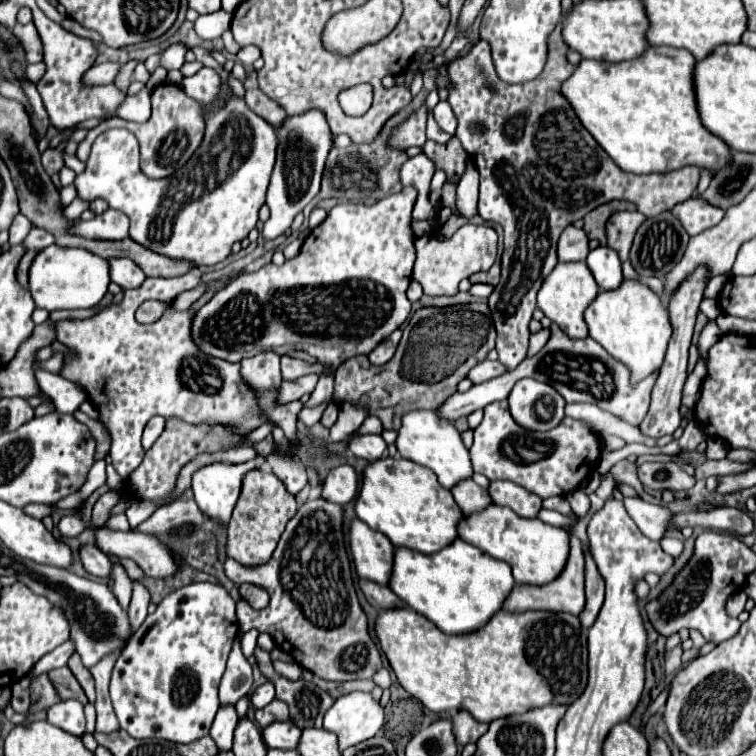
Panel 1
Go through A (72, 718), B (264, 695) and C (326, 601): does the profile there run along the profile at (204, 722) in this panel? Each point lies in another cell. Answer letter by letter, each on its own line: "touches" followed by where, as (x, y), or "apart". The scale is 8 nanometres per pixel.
A: apart
B: apart
C: touches (236, 618)

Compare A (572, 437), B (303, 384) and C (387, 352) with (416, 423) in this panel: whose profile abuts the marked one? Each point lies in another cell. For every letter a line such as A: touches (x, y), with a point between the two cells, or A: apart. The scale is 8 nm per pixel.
A: touches (470, 461)
B: apart
C: apart

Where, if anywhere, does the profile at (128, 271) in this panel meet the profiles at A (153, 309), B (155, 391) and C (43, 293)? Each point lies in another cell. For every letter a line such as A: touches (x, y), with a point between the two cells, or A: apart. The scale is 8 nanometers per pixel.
A: apart
B: touches (136, 287)
C: touches (109, 269)

